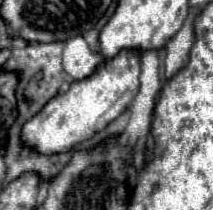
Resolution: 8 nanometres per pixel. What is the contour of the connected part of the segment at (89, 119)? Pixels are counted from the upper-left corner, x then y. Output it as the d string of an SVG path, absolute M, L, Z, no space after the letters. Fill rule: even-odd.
M120 51L110 61L98 65L98 69L80 81L74 81L70 91L56 95L42 107L38 115L22 127L22 143L40 155L68 153L76 145L92 139L102 131L110 121L114 121L138 93L138 75L140 75L140 53L138 51Z

